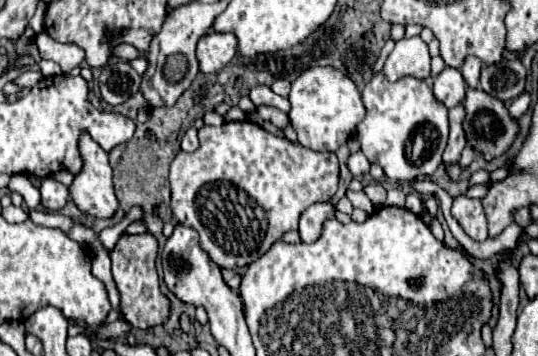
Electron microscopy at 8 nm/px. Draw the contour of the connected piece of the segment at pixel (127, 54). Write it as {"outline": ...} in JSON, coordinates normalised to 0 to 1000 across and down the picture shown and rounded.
{"outline":[[[217,124],[217,129],[206,129],[206,152],[214,152],[217,163],[225,163],[225,169],[251,169],[255,157],[262,157],[247,129],[240,129],[240,124]]]}

